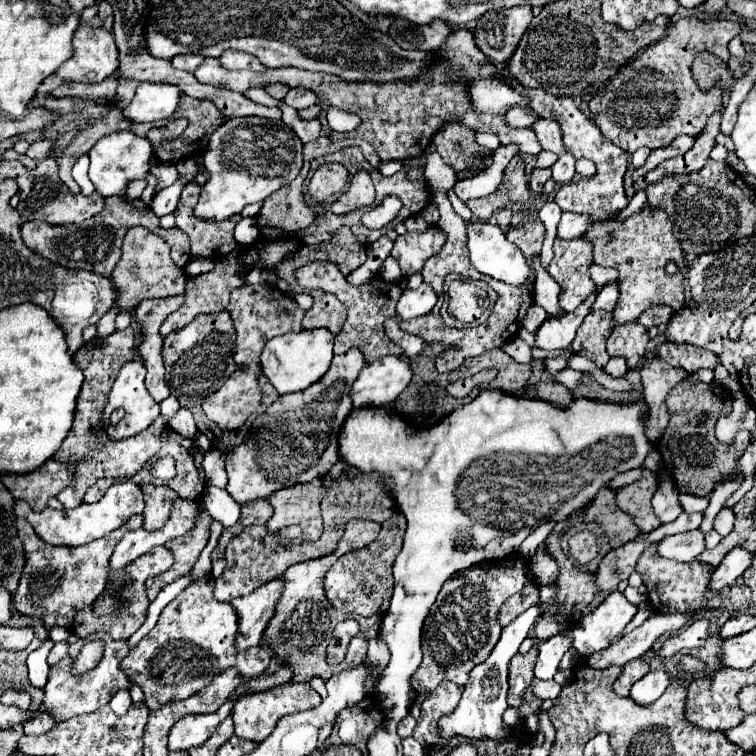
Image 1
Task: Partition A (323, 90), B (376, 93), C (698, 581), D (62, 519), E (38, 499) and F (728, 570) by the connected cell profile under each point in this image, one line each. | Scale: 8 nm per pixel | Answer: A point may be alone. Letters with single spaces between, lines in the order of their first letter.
A B
C
D
E
F

